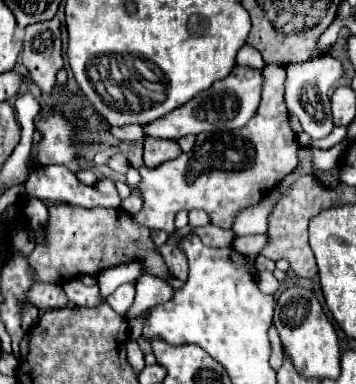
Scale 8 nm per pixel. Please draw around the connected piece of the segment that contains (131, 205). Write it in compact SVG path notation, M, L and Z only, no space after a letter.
M132 190L132 194L128 198L122 200L122 208L126 208L126 212L132 212L132 214L138 214L138 210L142 208L142 198L140 198L140 192L138 190Z

